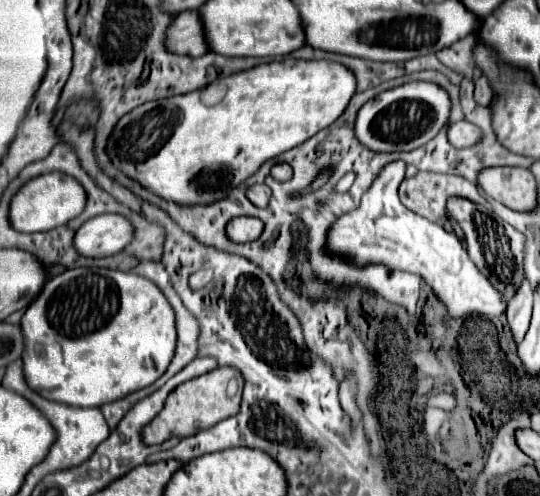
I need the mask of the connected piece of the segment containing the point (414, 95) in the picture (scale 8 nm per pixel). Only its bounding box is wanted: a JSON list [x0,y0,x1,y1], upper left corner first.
[354,82,450,152]

